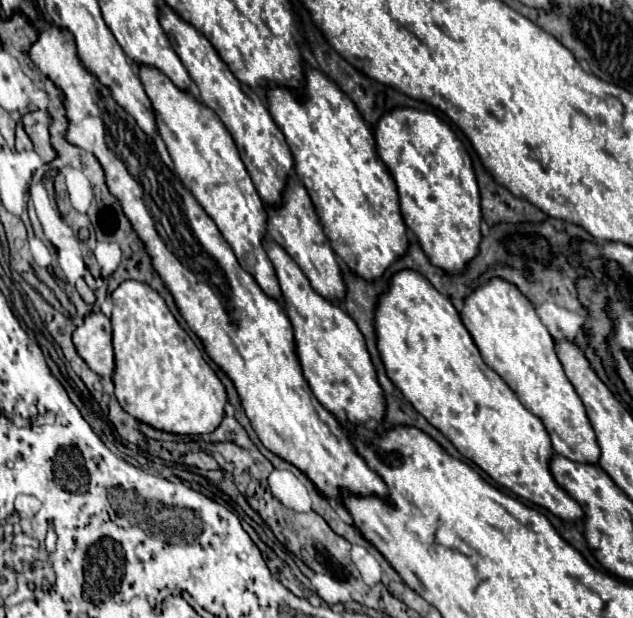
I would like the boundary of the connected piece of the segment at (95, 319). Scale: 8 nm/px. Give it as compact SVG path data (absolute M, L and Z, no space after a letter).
M92 311L84 317L84 323L76 327L72 335L78 355L86 365L100 377L112 377L114 371L114 353L112 353L112 327L110 319Z

